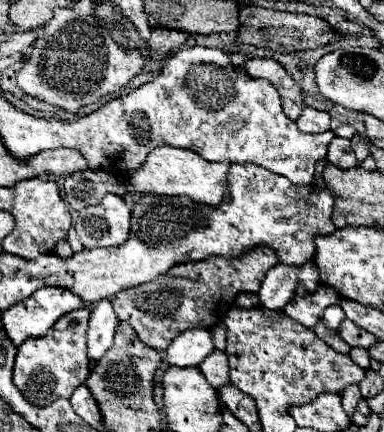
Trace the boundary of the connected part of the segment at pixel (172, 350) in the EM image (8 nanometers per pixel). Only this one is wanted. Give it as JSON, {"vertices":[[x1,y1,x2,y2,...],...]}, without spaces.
{"vertices":[[189,330,177,336,165,350,165,362,179,368,199,366,215,350,209,330]]}

